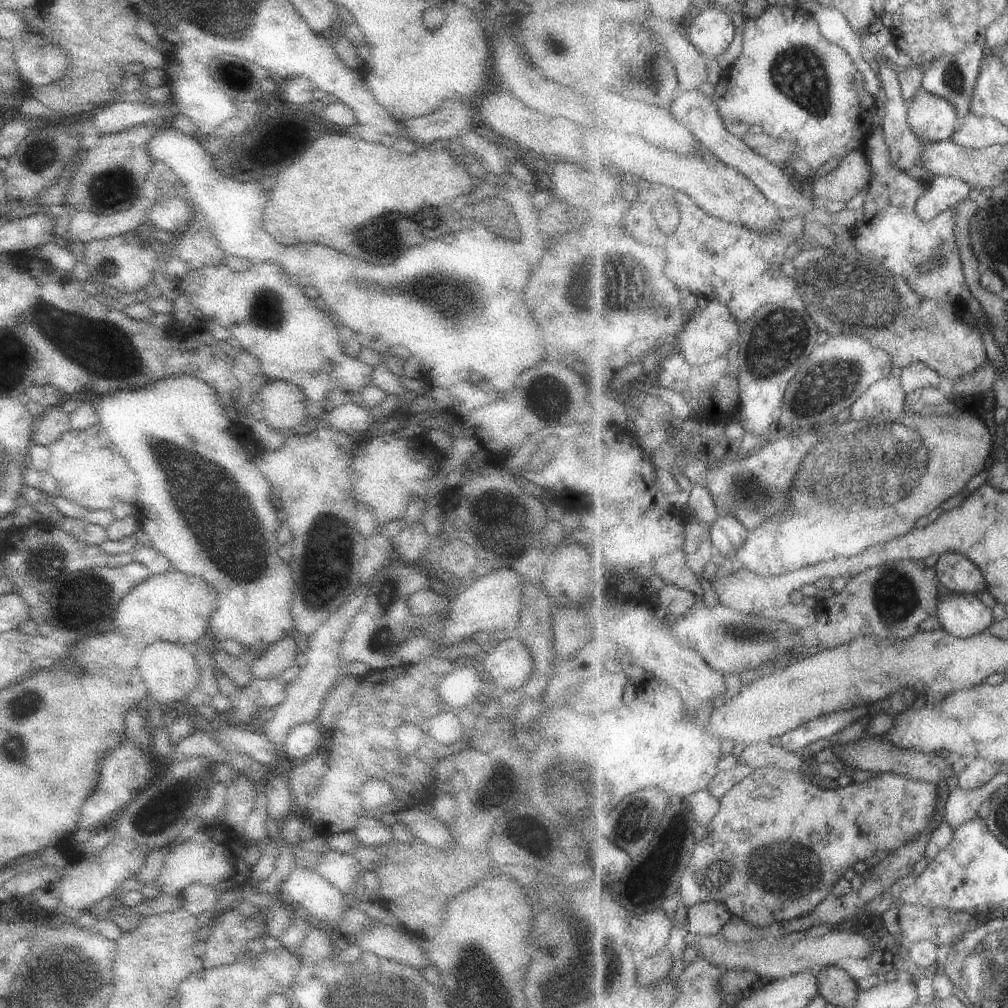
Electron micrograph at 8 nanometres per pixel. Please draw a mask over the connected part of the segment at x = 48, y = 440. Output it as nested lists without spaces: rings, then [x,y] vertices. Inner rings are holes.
[[[57,404],[45,409],[41,416],[37,416],[32,444],[48,447],[54,444],[66,431],[70,430],[70,414],[64,412],[62,406]]]

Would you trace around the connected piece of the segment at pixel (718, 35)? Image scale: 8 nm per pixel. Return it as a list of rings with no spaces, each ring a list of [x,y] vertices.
[[[708,3],[686,29],[694,46],[715,58],[730,50],[736,40],[736,27],[724,6]]]

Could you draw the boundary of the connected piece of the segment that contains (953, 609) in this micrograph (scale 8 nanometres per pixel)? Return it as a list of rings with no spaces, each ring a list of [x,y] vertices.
[[[942,582],[941,590],[947,592],[947,596],[941,599],[936,616],[943,628],[954,636],[968,638],[986,633],[996,622],[995,612],[980,600],[980,596],[952,593]]]

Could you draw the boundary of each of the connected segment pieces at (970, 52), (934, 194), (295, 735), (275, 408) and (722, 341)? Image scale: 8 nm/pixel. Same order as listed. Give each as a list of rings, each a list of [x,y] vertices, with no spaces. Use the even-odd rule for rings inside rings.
[[[974,43],[967,46],[964,52],[951,54],[936,59],[932,64],[926,66],[924,88],[931,93],[950,99],[958,109],[960,120],[965,119],[972,113],[972,103],[975,86],[983,65],[983,58],[987,50],[983,43]]]
[[[938,179],[932,188],[920,199],[917,212],[925,220],[932,220],[936,215],[949,208],[955,208],[970,196],[973,187],[954,179]]]
[[[315,722],[300,723],[288,733],[284,750],[291,763],[310,758],[321,748],[322,729]]]
[[[268,380],[256,398],[262,405],[265,422],[286,436],[308,417],[307,398],[297,384]]]
[[[711,300],[706,309],[694,312],[684,329],[678,335],[680,352],[692,363],[698,366],[710,364],[721,356],[728,355],[732,347],[740,342],[742,324],[726,302]]]

